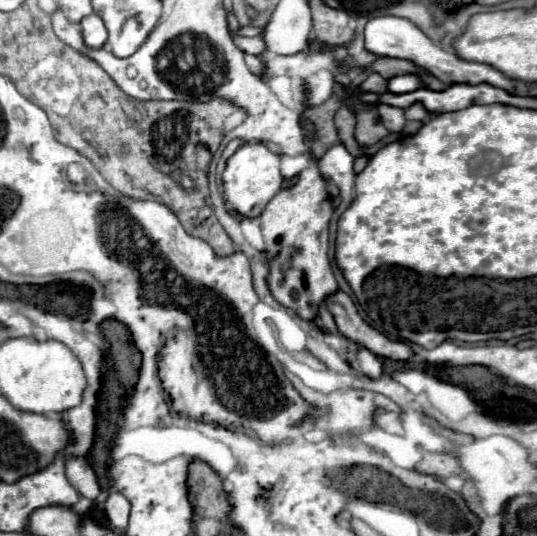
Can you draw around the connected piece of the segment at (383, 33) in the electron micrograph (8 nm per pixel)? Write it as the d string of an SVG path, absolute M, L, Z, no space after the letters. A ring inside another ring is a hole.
M375 17L365 25L365 47L367 51L375 55L387 55L387 57L399 57L399 59L409 59L415 65L427 69L431 75L435 75L439 81L451 85L451 83L469 83L469 85L479 85L479 83L489 83L495 87L501 87L509 93L513 93L513 83L507 75L501 75L495 67L489 67L485 63L473 63L465 61L455 53L449 53L435 43L431 43L411 21L401 19L401 17Z

